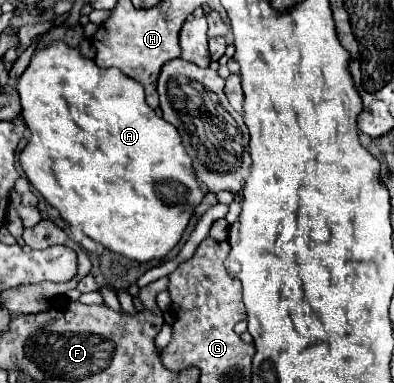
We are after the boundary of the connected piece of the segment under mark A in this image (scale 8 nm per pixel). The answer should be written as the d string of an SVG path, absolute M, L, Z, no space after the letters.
M59 41L57 45L51 45L47 49L41 49L33 55L29 67L25 69L25 73L19 77L17 83L17 91L21 95L21 107L23 107L23 117L27 121L27 127L31 129L31 141L27 143L27 147L21 153L21 167L27 175L27 179L31 181L31 185L45 197L45 201L53 207L59 209L61 219L65 219L65 223L81 227L85 231L87 237L91 237L95 243L101 243L103 247L111 249L113 253L125 255L127 259L145 263L151 259L163 259L181 239L189 219L195 213L195 207L201 203L203 199L203 191L199 187L193 163L181 143L179 131L167 123L163 117L159 117L147 103L145 103L145 93L141 89L141 85L137 85L137 81L133 81L131 77L125 77L125 73L121 73L119 69L111 67L105 69L105 75L101 71L101 67L95 65L95 61L85 59L77 49L67 47L63 41Z

